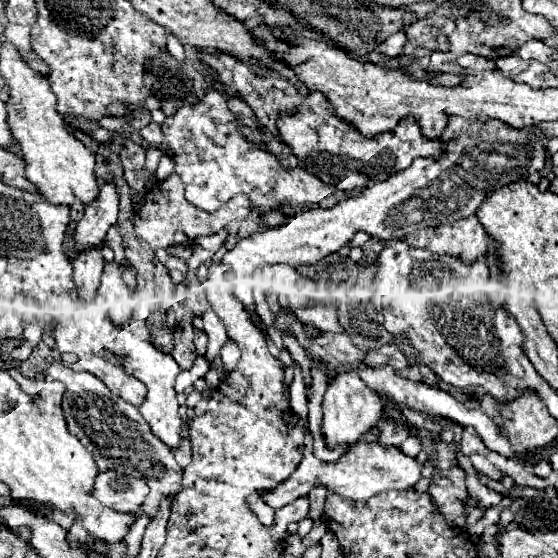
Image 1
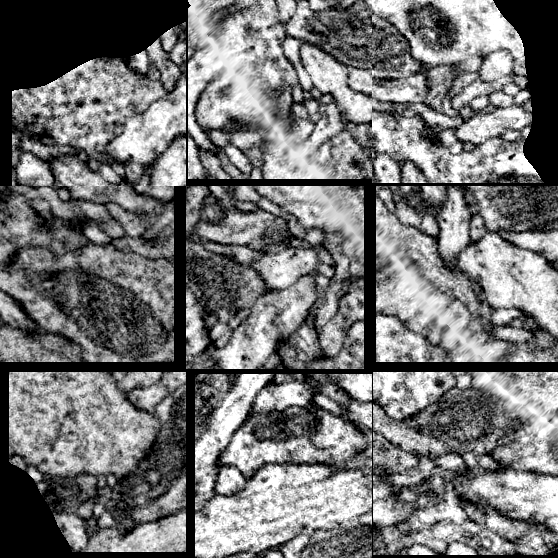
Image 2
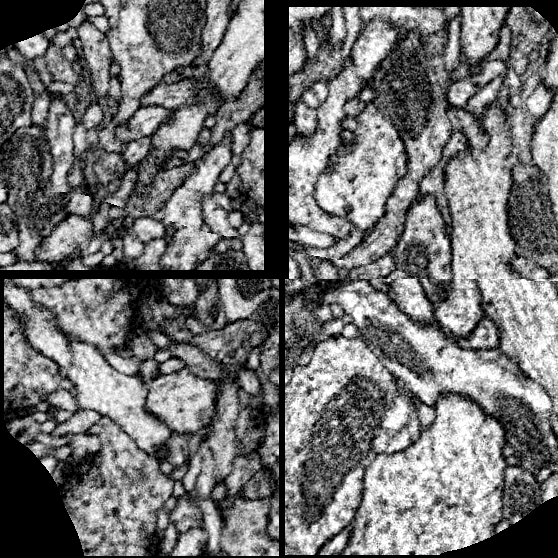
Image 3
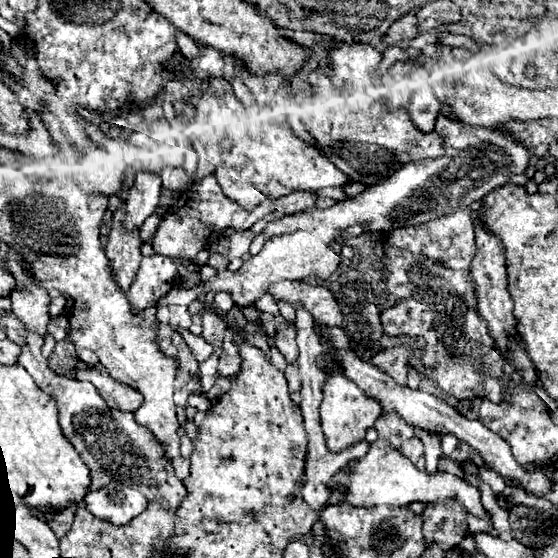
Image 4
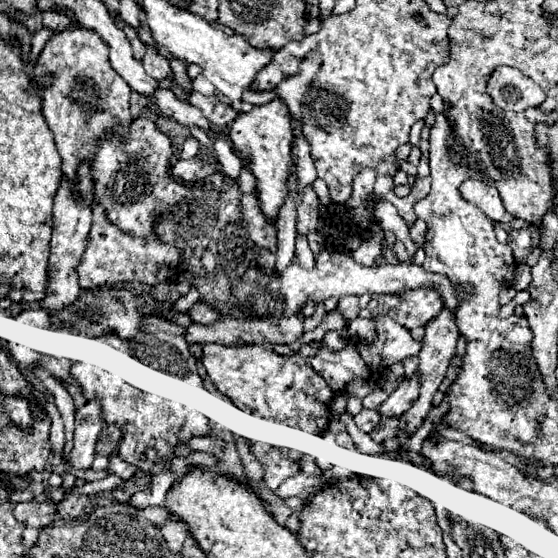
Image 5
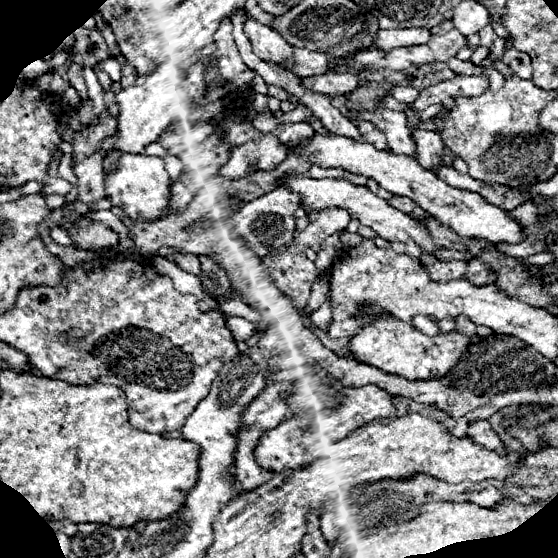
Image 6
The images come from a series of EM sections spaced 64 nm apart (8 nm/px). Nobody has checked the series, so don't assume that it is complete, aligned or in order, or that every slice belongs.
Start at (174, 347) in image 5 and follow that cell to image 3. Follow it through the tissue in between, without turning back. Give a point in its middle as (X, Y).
(421, 263)

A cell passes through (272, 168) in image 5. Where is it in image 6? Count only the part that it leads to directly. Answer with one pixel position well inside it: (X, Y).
(137, 185)

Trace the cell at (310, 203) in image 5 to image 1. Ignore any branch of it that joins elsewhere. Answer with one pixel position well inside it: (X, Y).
(294, 347)

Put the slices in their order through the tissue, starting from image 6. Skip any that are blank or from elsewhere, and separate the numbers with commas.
6, 3, 2, 1, 4, 5

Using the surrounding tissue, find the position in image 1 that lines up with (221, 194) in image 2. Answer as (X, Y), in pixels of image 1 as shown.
(305, 374)

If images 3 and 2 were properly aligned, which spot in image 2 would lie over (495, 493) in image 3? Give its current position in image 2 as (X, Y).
(68, 466)

